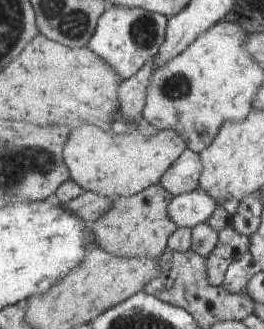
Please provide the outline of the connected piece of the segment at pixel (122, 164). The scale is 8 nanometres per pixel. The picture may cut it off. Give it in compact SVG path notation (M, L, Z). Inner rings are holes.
M81 125L71 128L61 155L65 166L69 167L70 179L78 182L86 191L114 199L133 196L159 184L187 148L186 138L173 130L158 130L151 136L134 130L117 134L95 125Z

